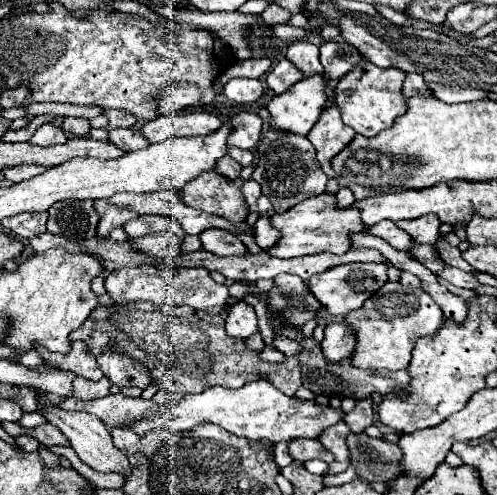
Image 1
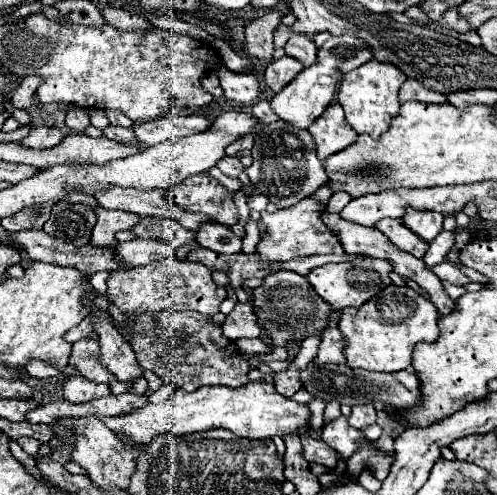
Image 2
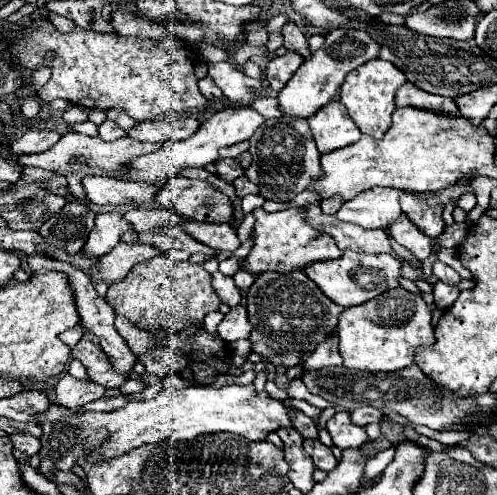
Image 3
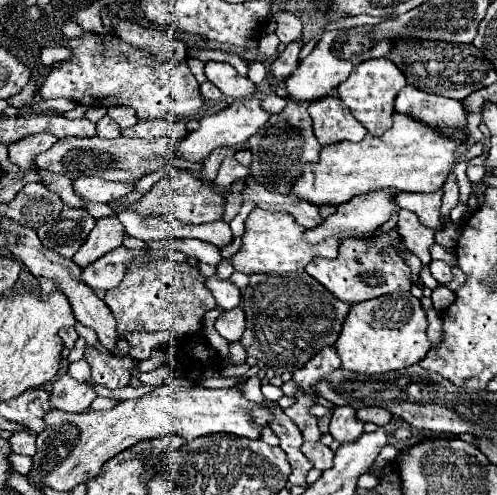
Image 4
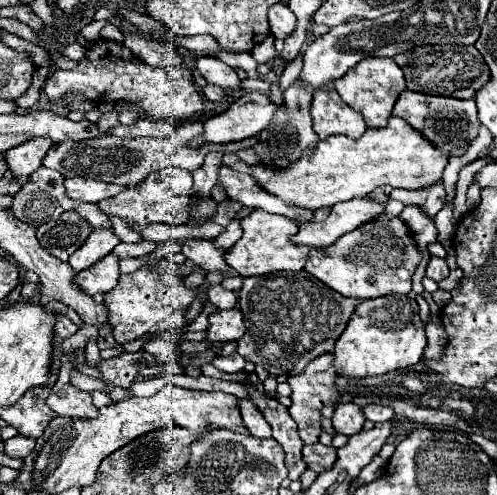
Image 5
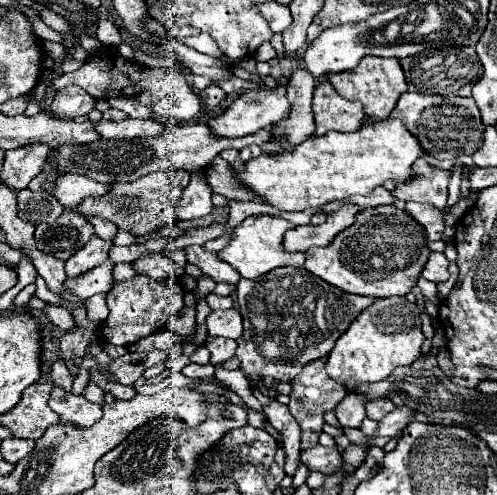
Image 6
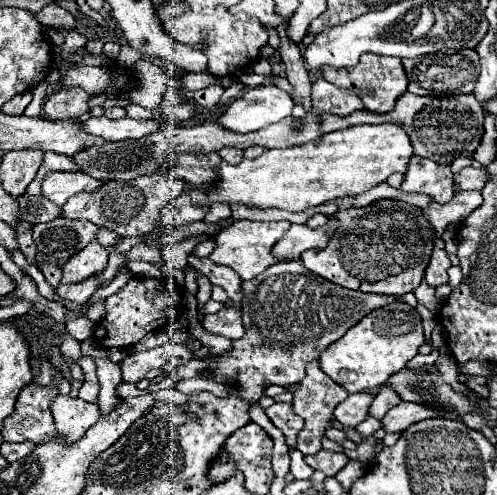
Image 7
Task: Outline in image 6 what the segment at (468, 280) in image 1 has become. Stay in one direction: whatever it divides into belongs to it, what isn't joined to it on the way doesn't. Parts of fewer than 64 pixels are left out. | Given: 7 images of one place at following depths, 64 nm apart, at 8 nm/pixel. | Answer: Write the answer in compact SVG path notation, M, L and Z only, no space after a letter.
M432 252L430 258L428 258L428 264L426 264L424 270L422 270L422 276L424 276L426 280L434 282L434 284L444 282L444 280L450 278L450 274L448 274L448 264L450 264L450 262L448 262L448 258L446 258L442 252Z

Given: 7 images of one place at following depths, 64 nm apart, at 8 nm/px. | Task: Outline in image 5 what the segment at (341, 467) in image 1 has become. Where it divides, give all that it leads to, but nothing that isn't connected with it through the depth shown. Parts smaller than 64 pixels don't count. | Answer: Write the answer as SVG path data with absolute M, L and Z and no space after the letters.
M344 402L344 404L338 404L338 406L336 406L332 424L334 424L334 428L336 428L340 434L352 436L352 434L356 434L356 432L362 430L364 420L366 420L366 418L364 418L362 408L360 408L358 404Z

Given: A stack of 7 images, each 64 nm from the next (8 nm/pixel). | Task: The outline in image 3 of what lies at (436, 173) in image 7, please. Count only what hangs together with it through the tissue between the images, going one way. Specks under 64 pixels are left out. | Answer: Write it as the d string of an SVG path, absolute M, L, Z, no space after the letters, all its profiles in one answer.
M404 194L400 196L400 206L402 212L408 214L408 218L422 230L426 232L430 238L438 236L444 228L444 220L442 220L442 208L424 204L424 198L418 194Z

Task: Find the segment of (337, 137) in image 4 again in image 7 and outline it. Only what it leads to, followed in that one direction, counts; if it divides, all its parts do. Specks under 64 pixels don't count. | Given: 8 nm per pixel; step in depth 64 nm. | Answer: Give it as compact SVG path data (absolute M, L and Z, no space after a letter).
M322 76L312 84L312 108L316 114L328 112L336 116L350 116L356 110L362 110L360 98L346 88L336 88L332 82L324 80Z

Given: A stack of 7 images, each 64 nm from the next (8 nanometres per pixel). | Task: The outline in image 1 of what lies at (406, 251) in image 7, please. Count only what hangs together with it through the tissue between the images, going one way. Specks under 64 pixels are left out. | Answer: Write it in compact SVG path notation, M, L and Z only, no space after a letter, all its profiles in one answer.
M368 262L368 264L340 264L340 268L330 268L328 272L320 272L320 276L312 276L308 280L310 292L320 300L320 304L330 312L330 314L340 314L346 316L350 310L360 308L374 292L378 292L386 282L388 266L380 262Z

